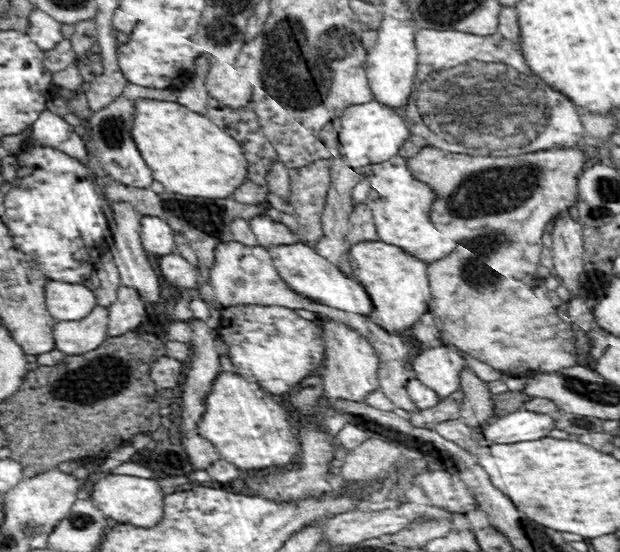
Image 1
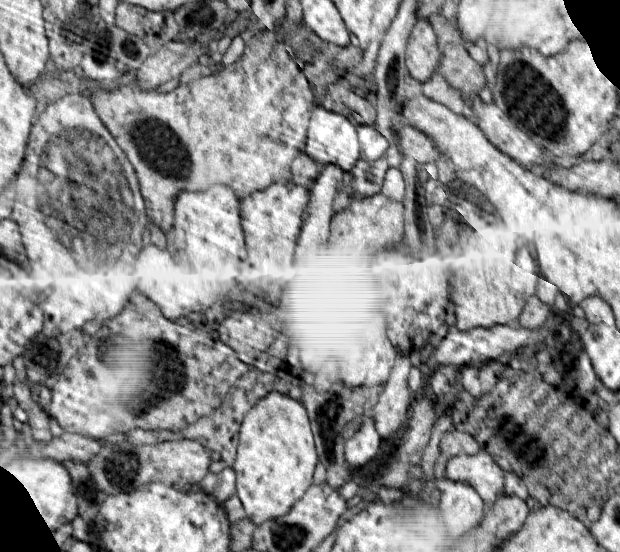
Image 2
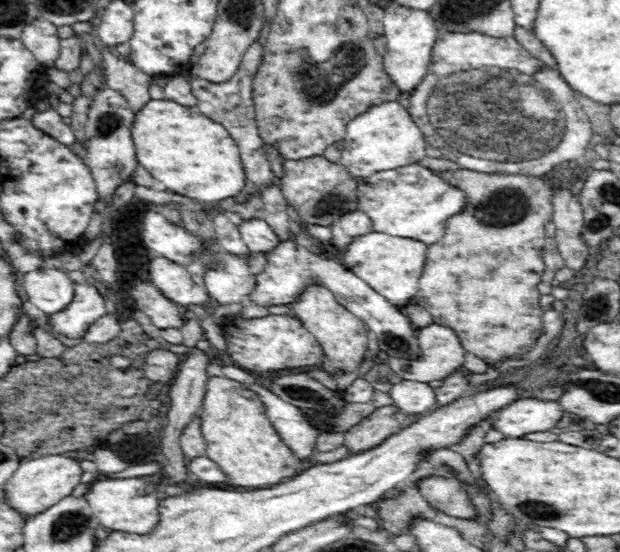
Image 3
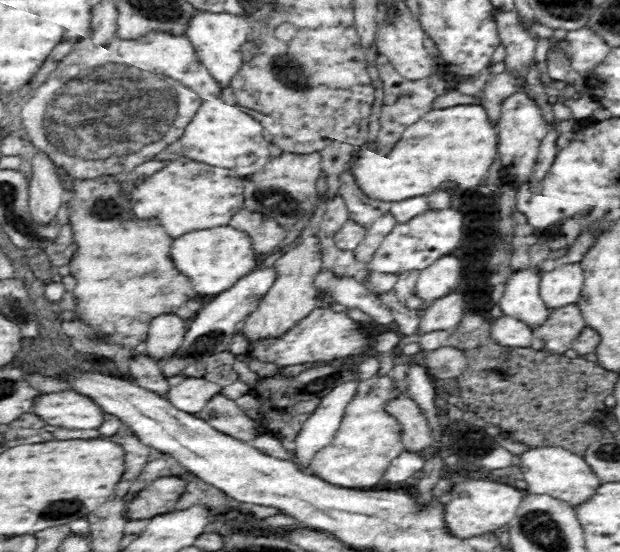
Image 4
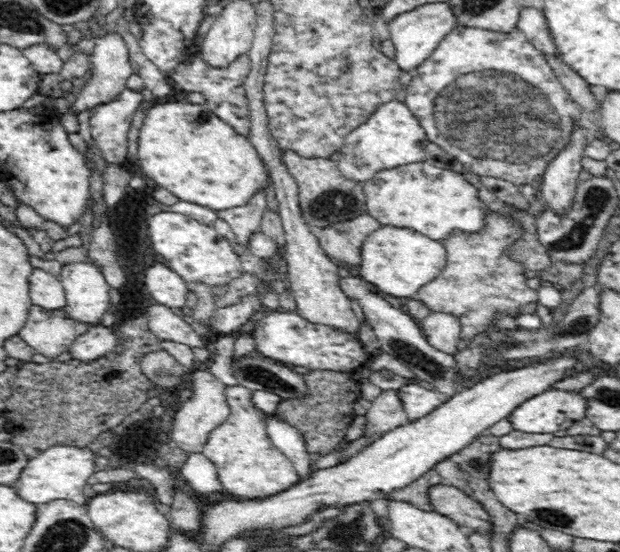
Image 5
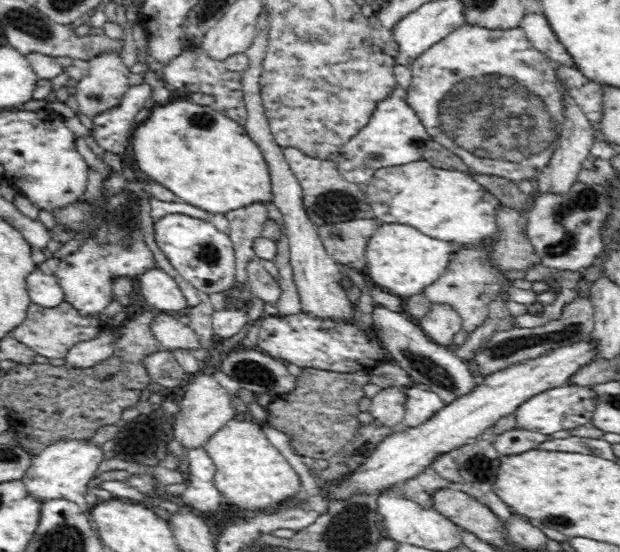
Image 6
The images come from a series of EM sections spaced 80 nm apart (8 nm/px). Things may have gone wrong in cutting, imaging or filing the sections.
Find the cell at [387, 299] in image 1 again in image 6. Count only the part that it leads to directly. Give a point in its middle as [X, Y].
[402, 260]

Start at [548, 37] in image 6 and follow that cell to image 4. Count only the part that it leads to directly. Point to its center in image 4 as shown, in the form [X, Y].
[103, 15]

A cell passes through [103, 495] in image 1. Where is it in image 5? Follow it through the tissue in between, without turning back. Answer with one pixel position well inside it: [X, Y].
[129, 518]

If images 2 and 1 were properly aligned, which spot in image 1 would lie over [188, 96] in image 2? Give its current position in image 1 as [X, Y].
[526, 244]

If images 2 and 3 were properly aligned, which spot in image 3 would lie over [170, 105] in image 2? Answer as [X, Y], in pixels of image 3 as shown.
[536, 230]

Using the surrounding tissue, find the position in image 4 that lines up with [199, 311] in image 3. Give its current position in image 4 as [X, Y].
[408, 307]

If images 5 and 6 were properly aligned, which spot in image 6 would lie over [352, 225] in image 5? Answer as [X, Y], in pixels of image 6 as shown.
[352, 225]

